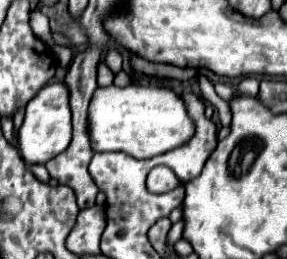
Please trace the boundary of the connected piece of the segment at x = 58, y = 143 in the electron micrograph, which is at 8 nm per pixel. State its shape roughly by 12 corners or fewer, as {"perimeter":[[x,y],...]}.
{"perimeter":[[44,86],[18,132],[26,164],[46,164],[72,140],[68,86]]}

